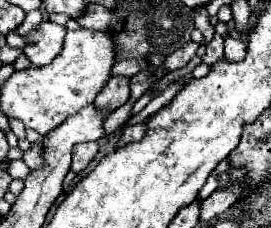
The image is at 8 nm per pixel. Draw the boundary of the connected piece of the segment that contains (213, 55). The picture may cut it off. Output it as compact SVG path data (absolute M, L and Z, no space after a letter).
M214 33L214 39L206 45L206 53L202 57L202 63L214 65L218 59L222 59L222 55L224 55L224 37Z

